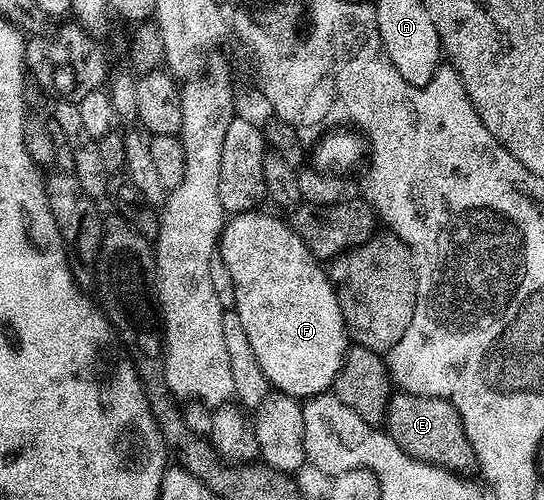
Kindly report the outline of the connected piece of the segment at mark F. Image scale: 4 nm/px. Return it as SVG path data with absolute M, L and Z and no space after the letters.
M252 211L250 213L236 213L226 218L223 226L223 234L219 237L217 246L217 256L223 261L227 268L227 273L233 279L235 288L234 313L241 319L241 327L245 327L245 335L249 335L249 347L253 347L253 355L257 355L257 363L261 363L261 371L265 371L265 379L272 390L284 393L296 399L306 399L315 397L319 393L326 393L334 386L335 377L339 373L339 368L343 362L344 355L349 348L349 334L346 325L343 323L343 312L339 306L339 300L335 294L335 289L331 285L331 278L328 270L313 256L309 247L296 235L286 220L278 221L275 217L270 217L264 211Z

